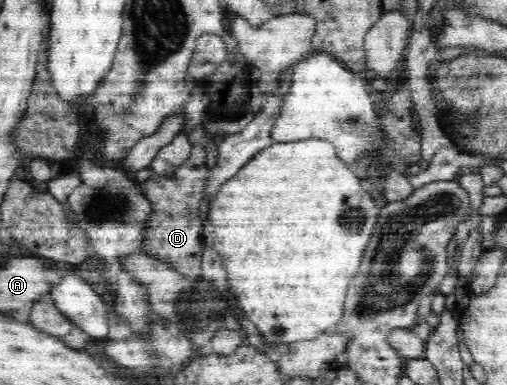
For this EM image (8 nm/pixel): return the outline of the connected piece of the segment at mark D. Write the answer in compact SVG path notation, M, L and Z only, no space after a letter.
M193 146L189 158L175 168L171 174L154 173L150 179L139 183L143 195L151 201L152 218L147 227L147 240L143 242L143 250L171 265L177 273L197 277L202 274L202 250L204 249L203 221L199 206L203 201L208 172L206 152L199 146Z

